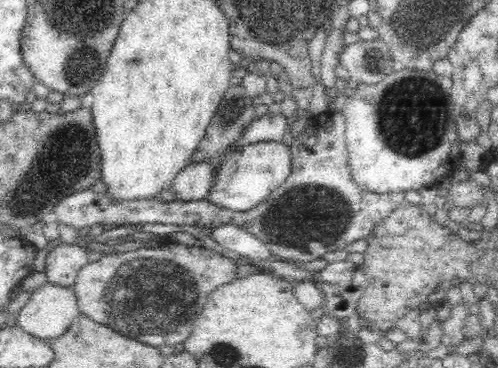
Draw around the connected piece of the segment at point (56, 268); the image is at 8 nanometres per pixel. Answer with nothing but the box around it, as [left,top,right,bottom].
[47,243,88,286]

